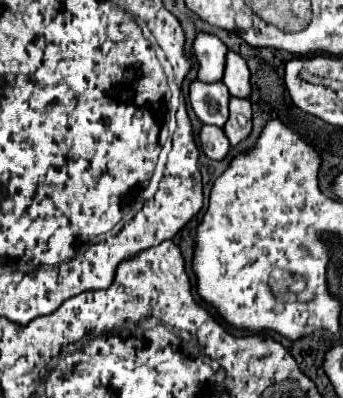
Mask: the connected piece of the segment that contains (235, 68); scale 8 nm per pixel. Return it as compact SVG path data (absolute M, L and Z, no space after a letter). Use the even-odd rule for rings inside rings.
M228 50L228 56L226 56L226 68L224 68L222 82L228 86L232 96L248 98L248 94L250 94L250 72L248 72L248 66L242 60L242 56L232 52L232 50Z

